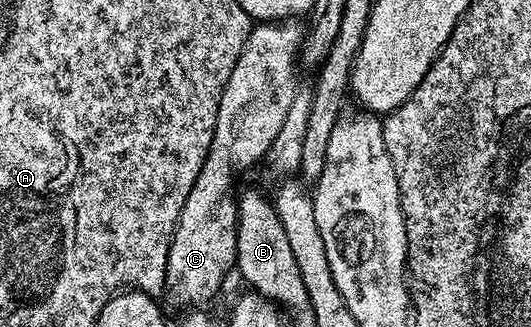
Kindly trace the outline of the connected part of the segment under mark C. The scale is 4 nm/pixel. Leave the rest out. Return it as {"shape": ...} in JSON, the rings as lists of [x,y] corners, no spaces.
{"shape":[[[280,20],[278,22],[265,22],[256,25],[251,31],[247,46],[241,52],[241,56],[235,62],[233,72],[229,76],[229,80],[225,88],[223,89],[223,95],[219,101],[219,107],[217,108],[217,124],[215,125],[215,131],[213,132],[213,140],[211,141],[211,147],[207,153],[207,159],[205,164],[201,168],[201,172],[197,176],[197,180],[193,184],[193,188],[189,192],[189,196],[185,200],[185,204],[181,208],[179,213],[179,219],[175,225],[175,232],[171,235],[171,247],[169,248],[169,256],[167,257],[167,285],[165,287],[165,298],[168,298],[175,306],[186,307],[188,304],[207,304],[211,297],[218,292],[223,286],[223,274],[232,273],[235,266],[235,253],[237,252],[237,224],[239,223],[239,204],[237,201],[237,189],[235,190],[235,170],[247,170],[250,166],[255,166],[266,159],[269,148],[273,144],[273,139],[277,137],[278,130],[281,129],[281,124],[285,124],[285,116],[289,116],[289,108],[293,104],[295,99],[295,92],[297,89],[297,83],[295,83],[295,66],[299,62],[299,48],[303,44],[303,38],[305,35],[304,27],[295,20]]]}

